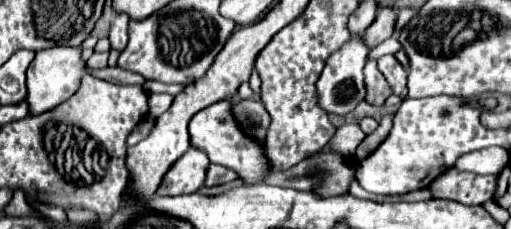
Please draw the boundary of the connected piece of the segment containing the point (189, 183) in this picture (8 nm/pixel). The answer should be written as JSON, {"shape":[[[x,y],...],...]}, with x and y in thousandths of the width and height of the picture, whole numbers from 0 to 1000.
{"shape":[[[368,651],[364,677],[356,677],[333,747],[321,764],[309,852],[364,852],[364,843],[384,843],[399,808],[403,773],[403,729],[407,729],[407,686],[391,651]]]}

